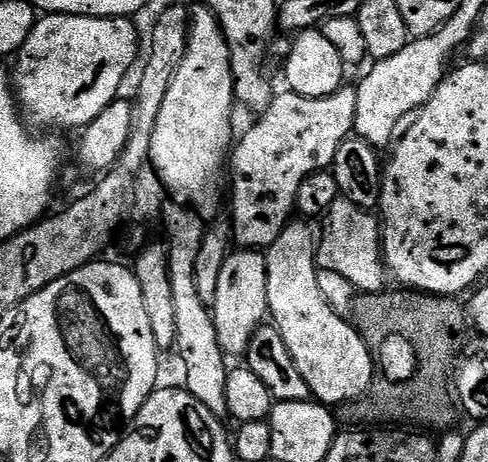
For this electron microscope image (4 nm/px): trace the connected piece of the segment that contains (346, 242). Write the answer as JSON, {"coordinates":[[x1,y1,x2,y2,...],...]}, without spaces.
{"coordinates":[[338,199,324,214,324,226,315,249,315,264,320,270,332,270,346,278,359,293,379,291,378,280,387,279,388,273,382,258,380,220,373,211]]}

